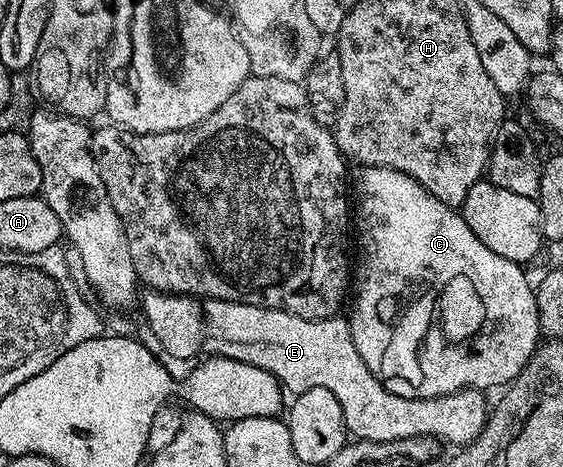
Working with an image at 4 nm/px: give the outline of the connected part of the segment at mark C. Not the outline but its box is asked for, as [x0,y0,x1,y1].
[349,166,541,398]

